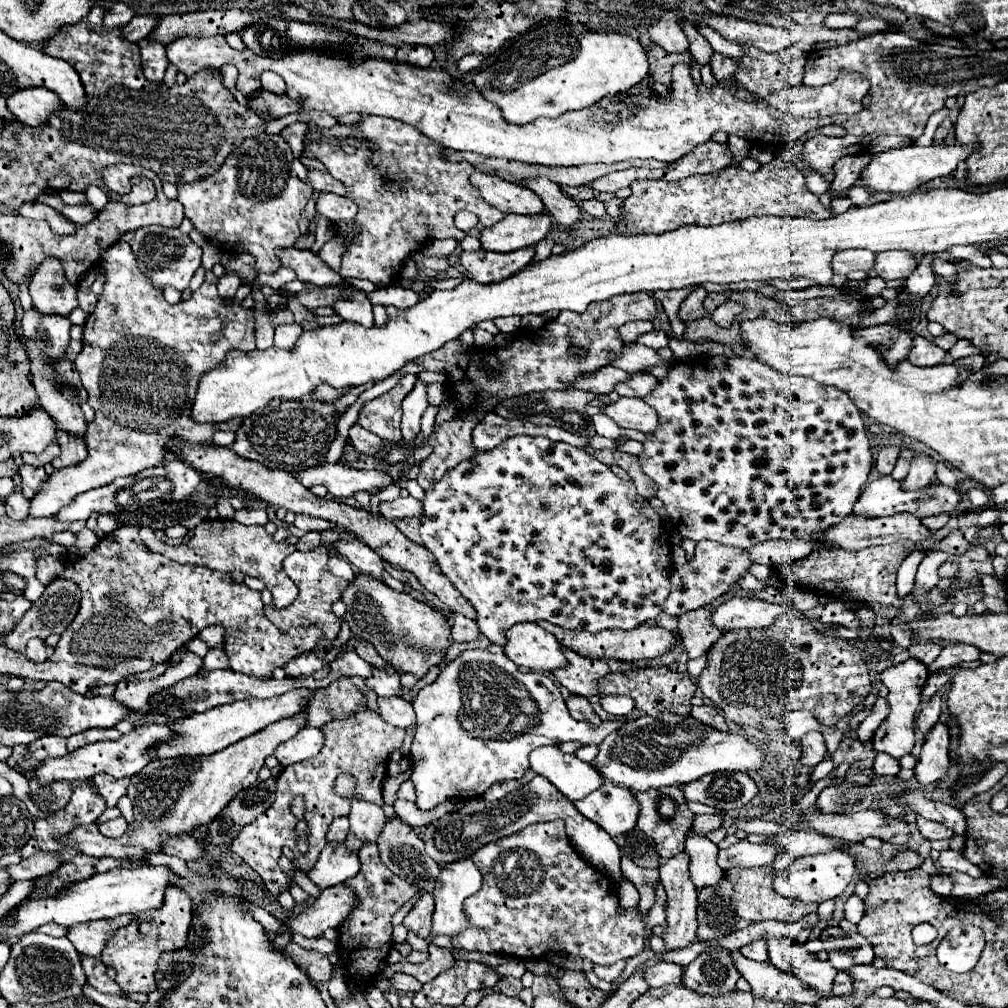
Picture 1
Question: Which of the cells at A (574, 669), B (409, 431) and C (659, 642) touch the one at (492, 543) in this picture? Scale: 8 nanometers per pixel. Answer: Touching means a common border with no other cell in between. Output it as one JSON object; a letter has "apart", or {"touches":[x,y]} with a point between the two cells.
{"A":"apart","B":"apart","C":{"touches":[601,629]}}

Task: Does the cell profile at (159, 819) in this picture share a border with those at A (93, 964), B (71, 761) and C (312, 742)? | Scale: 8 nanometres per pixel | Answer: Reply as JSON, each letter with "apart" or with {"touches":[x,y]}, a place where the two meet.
{"A":"apart","B":{"touches":[141,769]},"C":{"touches":[289,739]}}

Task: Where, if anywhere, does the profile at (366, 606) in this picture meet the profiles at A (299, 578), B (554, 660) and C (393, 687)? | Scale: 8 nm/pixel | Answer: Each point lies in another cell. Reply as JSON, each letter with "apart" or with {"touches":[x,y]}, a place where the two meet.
{"A":{"touches":[344,591]},"B":"apart","C":{"touches":[394,670]}}

